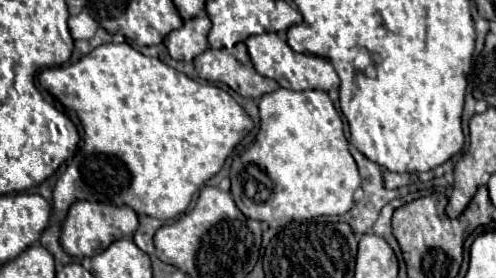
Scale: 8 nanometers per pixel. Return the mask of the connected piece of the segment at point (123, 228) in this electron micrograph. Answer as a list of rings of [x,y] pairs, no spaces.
[[[76,201],[70,207],[70,211],[66,215],[66,221],[62,225],[60,243],[62,243],[66,253],[82,259],[82,257],[92,257],[96,253],[102,253],[116,239],[122,239],[122,237],[130,239],[136,229],[138,229],[138,215],[130,207],[116,207],[116,205],[108,205],[108,203]]]

